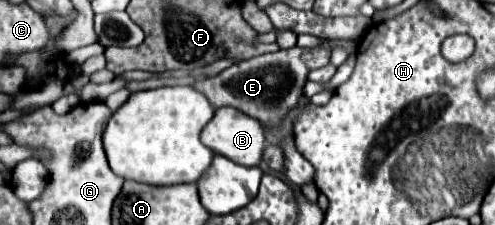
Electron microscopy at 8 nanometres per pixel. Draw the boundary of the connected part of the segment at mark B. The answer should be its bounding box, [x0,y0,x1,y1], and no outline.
[201,107,265,167]

